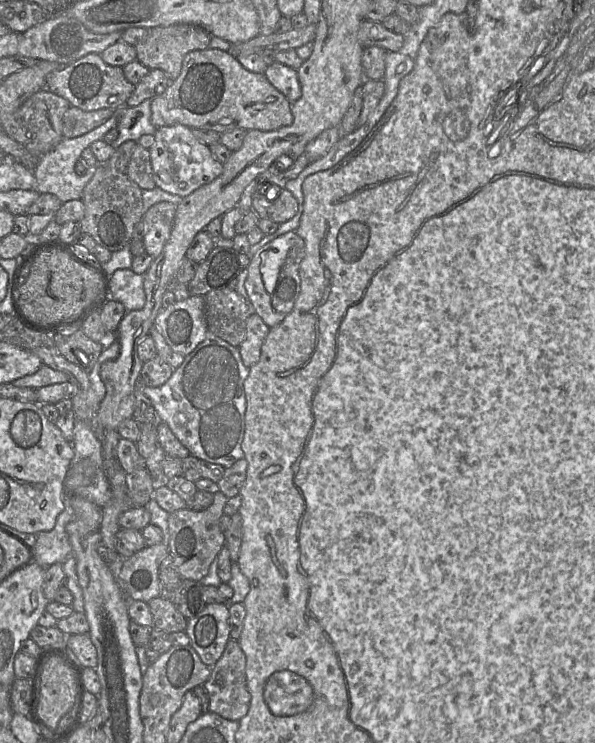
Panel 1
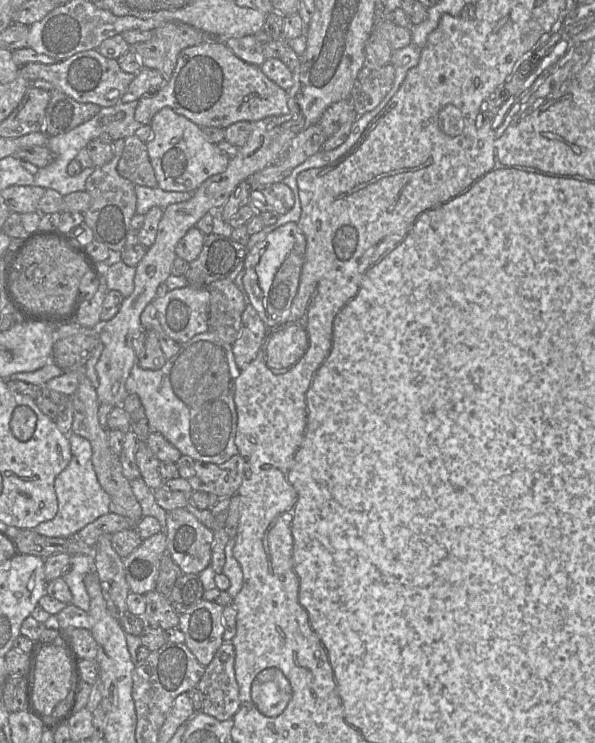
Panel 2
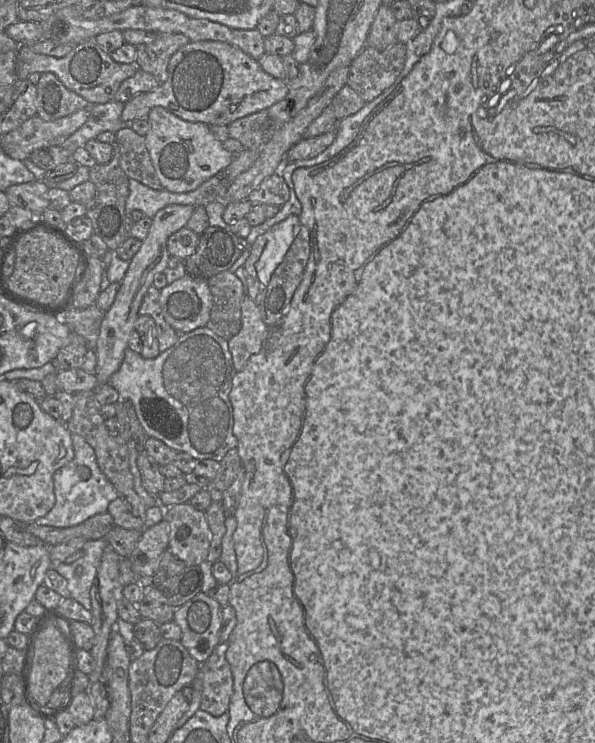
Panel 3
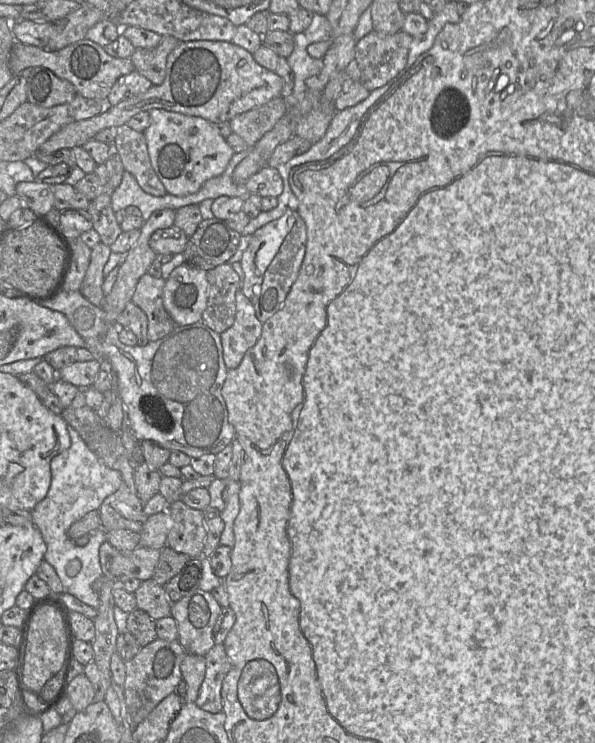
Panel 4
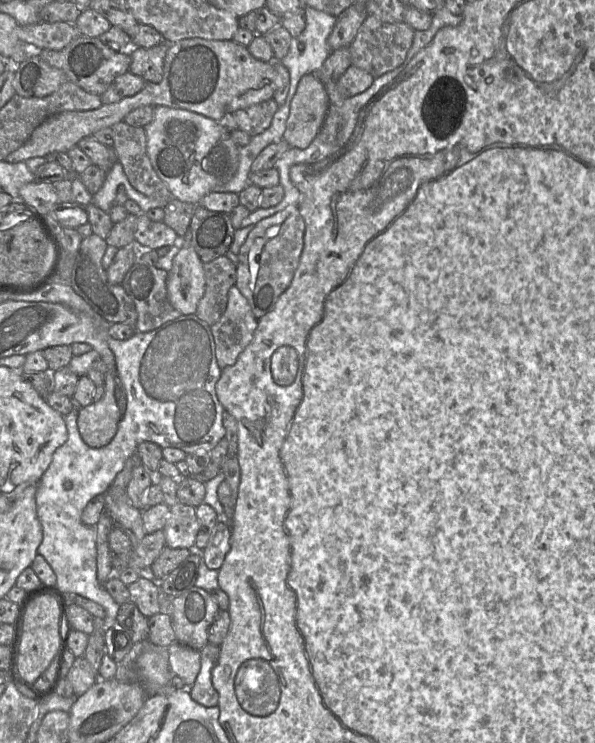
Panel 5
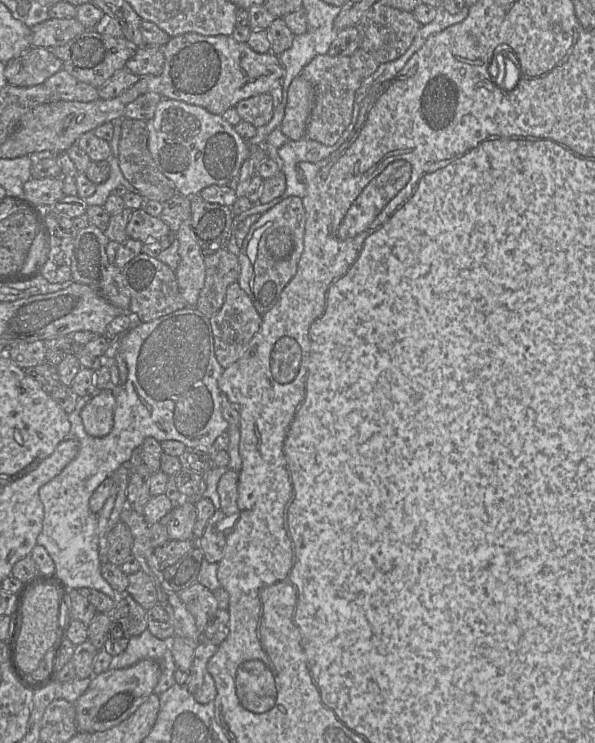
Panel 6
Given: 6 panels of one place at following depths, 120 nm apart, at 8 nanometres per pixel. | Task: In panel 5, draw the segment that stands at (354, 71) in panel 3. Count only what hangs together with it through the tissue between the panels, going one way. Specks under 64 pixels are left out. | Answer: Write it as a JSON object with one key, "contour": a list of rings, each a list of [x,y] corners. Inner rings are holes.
{"contour":[[[368,15],[349,46],[351,65],[370,73],[374,78],[394,70],[405,61],[414,33],[415,30],[404,21],[385,23],[373,15]]]}

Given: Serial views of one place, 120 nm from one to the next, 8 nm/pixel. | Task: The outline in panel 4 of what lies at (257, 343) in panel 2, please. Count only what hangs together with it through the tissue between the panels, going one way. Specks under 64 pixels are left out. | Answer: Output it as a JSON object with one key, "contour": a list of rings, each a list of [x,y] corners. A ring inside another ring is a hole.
{"contour":[[[241,290],[236,292],[236,317],[233,325],[220,334],[223,359],[228,370],[237,368],[245,353],[262,334],[263,323],[255,314],[254,306]]]}

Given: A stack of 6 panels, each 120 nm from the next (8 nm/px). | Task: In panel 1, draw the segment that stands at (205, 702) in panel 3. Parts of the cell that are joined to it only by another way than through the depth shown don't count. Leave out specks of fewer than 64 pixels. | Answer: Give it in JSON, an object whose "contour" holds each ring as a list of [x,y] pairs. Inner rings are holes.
{"contour":[[[230,639],[203,684],[209,696],[210,712],[231,721],[240,721],[247,714],[251,696],[245,668],[244,652],[237,640]]]}

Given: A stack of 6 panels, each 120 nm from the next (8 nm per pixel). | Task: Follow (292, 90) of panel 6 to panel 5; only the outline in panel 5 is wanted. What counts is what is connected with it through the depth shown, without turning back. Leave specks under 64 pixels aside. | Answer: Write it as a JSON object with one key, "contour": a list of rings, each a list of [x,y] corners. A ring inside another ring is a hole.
{"contour":[[[303,75],[291,100],[283,140],[291,147],[307,148],[317,137],[328,108],[328,94],[318,75]]]}

